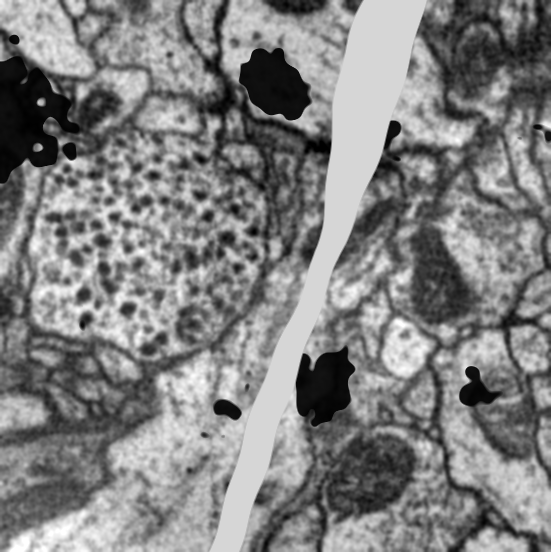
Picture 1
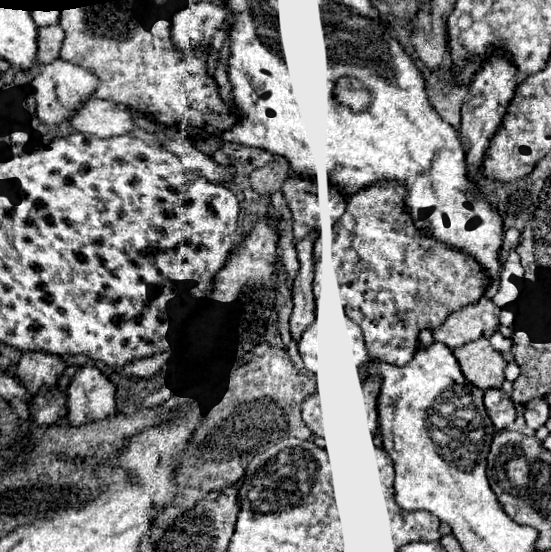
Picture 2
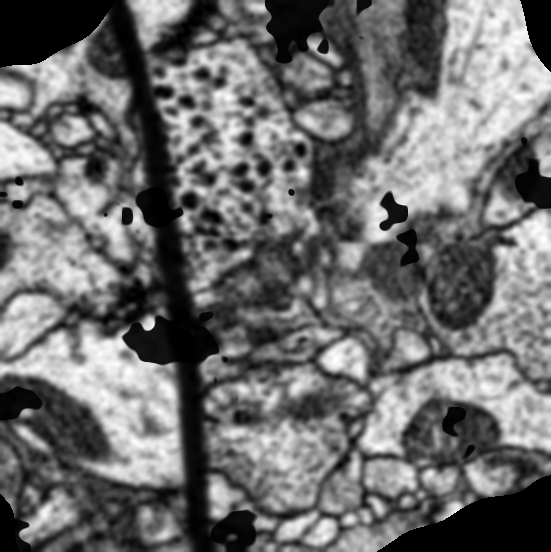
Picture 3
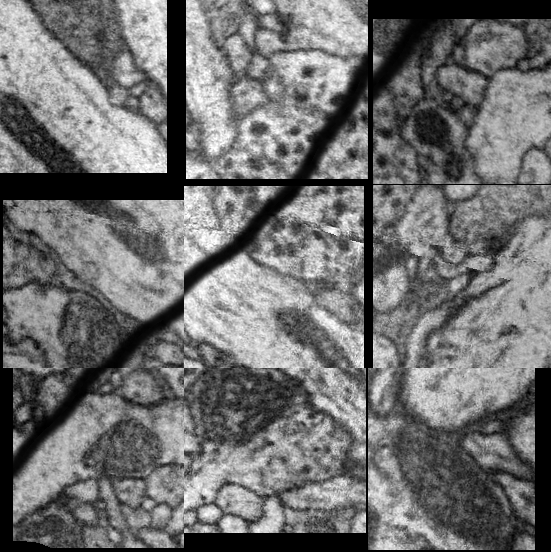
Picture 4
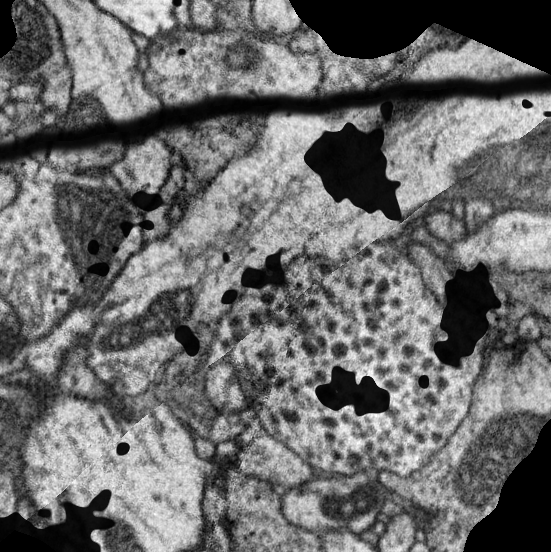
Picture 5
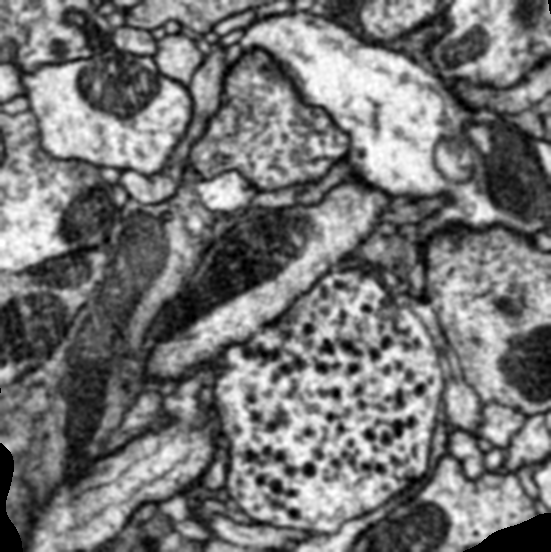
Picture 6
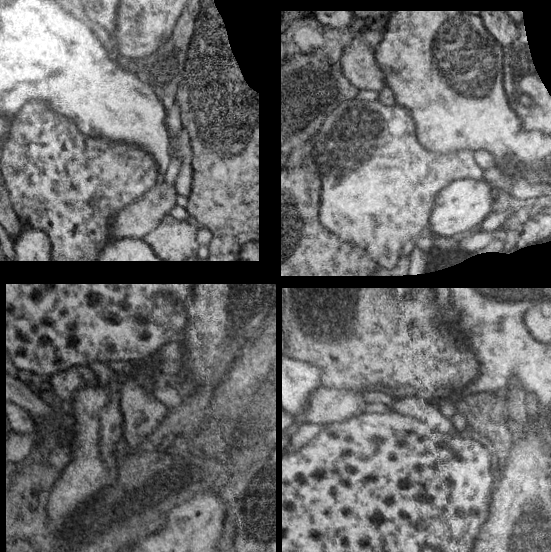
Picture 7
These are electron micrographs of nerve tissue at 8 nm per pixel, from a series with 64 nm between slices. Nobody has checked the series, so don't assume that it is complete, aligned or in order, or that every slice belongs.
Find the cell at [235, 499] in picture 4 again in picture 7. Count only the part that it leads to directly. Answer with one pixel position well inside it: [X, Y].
[147, 213]

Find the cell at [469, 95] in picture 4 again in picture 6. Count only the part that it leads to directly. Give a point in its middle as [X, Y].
[462, 445]

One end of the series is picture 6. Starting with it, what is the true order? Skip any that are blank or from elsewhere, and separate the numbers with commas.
6, 7, 2, 3, 1, 5, 4

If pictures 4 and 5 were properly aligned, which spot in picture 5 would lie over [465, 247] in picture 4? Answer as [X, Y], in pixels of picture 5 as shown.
[233, 490]

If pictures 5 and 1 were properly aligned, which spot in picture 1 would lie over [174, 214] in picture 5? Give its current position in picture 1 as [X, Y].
[366, 329]

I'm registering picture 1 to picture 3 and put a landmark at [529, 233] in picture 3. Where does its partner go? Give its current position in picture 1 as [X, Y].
[343, 531]

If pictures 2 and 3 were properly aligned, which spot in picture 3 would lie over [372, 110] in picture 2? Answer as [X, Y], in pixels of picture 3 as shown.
[163, 438]

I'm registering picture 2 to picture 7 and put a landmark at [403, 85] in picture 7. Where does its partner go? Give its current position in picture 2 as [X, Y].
[391, 434]

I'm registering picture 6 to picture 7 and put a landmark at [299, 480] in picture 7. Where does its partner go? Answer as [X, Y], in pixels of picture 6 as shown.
[399, 449]

